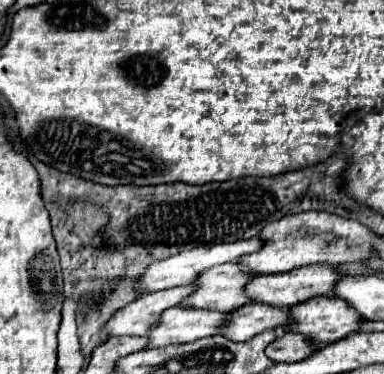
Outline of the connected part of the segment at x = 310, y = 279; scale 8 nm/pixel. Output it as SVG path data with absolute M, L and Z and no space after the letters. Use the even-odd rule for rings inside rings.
M316 264L316 266L302 266L300 270L288 270L284 274L258 274L252 278L252 286L248 286L248 298L252 302L264 302L270 306L280 306L280 308L290 308L298 302L304 302L314 296L334 296L332 294L332 284L338 280L338 274L334 268L326 264Z

